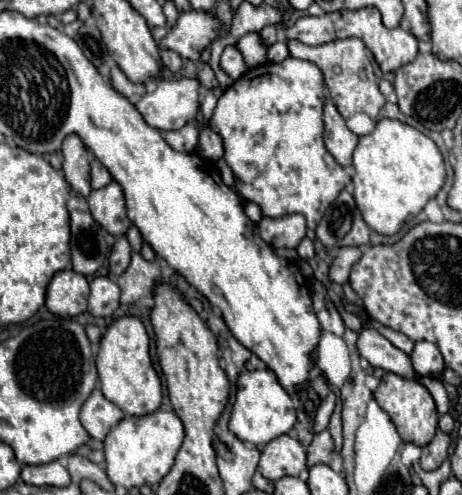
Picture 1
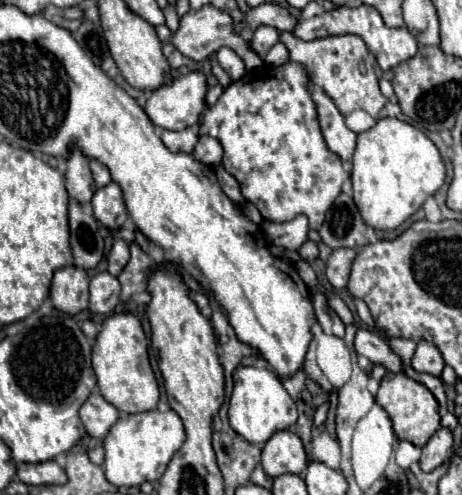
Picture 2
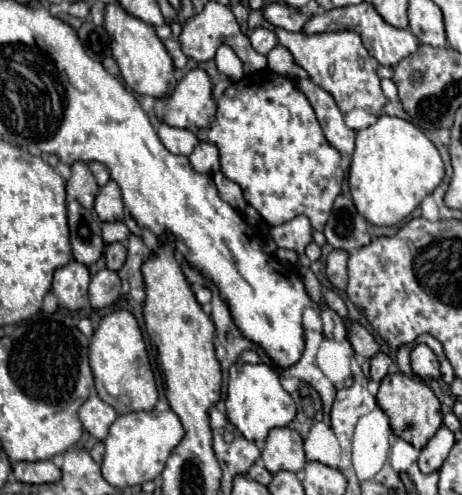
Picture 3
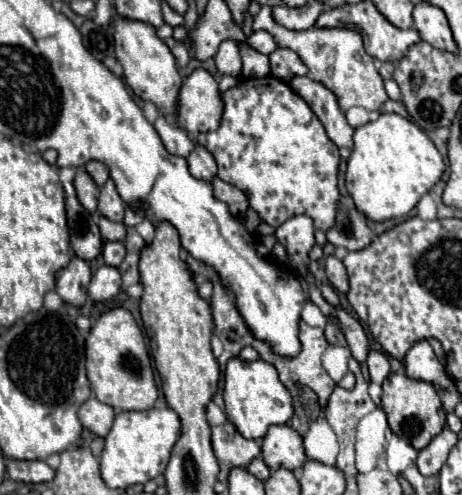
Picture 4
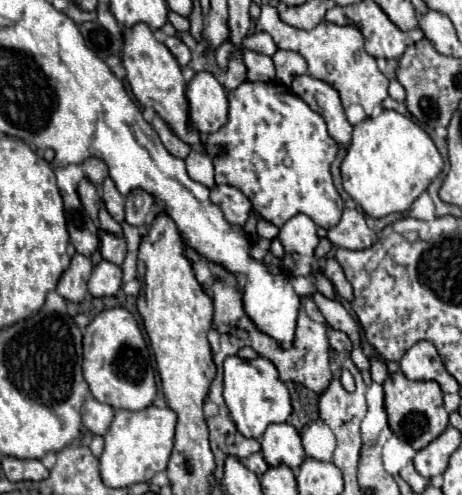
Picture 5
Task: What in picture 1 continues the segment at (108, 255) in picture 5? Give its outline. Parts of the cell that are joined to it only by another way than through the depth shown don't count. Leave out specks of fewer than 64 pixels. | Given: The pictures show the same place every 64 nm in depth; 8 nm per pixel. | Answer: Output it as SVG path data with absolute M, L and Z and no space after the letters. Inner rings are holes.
M118 236L116 244L112 246L112 254L110 254L110 274L120 276L128 268L130 256L132 256L132 248L126 236Z

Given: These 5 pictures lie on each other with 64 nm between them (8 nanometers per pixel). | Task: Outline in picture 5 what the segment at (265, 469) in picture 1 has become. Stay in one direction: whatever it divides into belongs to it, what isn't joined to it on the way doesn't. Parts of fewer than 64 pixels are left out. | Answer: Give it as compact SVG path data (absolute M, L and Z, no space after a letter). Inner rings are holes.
M290 422L270 424L262 436L262 456L268 466L288 466L296 470L306 454L298 430Z

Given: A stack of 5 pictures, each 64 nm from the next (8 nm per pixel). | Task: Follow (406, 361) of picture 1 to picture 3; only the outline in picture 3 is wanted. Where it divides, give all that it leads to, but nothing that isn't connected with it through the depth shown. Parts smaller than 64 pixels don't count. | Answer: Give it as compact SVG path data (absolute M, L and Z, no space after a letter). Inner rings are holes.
M350 324L348 340L350 340L354 352L364 356L364 358L372 358L372 356L376 356L380 352L380 344L376 342L376 338L360 324Z

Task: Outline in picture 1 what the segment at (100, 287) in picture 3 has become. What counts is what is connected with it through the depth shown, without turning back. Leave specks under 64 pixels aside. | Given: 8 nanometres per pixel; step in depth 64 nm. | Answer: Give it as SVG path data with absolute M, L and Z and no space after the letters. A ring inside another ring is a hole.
M96 276L90 282L90 298L88 298L88 312L92 316L112 316L118 308L120 288L108 276Z

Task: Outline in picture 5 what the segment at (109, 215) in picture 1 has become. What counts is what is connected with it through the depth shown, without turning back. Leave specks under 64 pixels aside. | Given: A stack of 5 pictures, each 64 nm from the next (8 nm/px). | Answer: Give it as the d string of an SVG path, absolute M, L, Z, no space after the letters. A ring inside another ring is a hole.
M106 178L102 184L102 202L116 222L124 220L124 196L116 190L116 186L110 178Z

